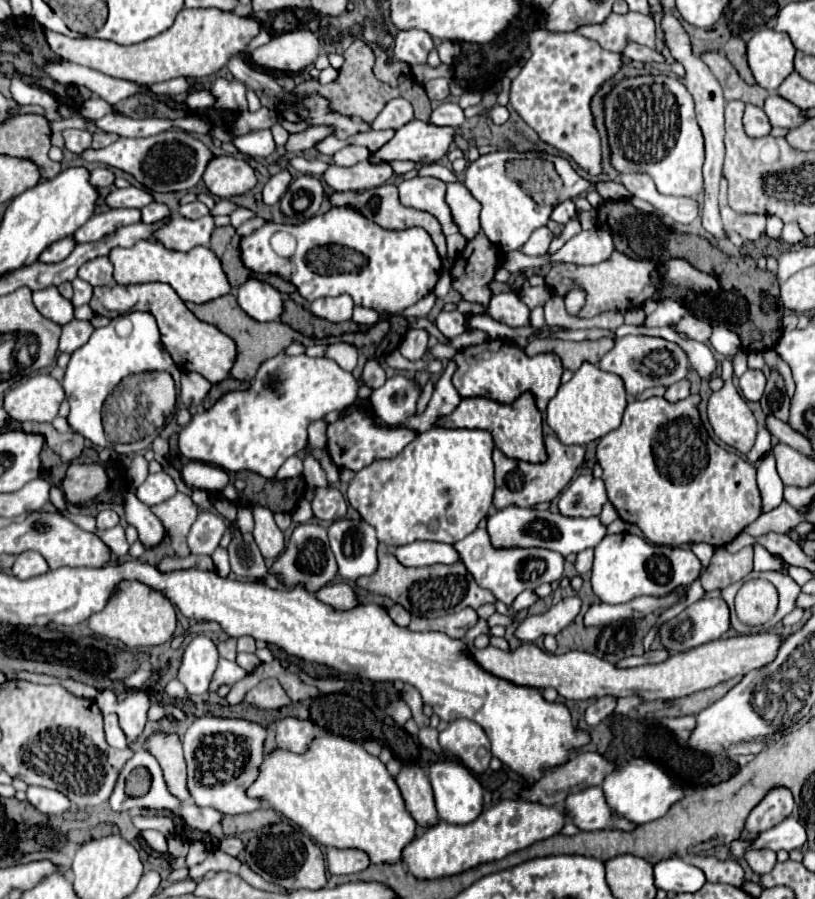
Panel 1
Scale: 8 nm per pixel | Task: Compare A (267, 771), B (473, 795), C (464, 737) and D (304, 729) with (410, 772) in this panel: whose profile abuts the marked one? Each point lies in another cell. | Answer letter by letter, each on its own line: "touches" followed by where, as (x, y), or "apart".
A: touches (404, 802)
B: touches (433, 794)
C: apart
D: apart

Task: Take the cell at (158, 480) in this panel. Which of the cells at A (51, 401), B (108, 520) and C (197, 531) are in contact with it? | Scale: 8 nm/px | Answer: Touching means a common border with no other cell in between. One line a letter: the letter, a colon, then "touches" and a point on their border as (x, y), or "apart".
A: apart
B: apart
C: apart

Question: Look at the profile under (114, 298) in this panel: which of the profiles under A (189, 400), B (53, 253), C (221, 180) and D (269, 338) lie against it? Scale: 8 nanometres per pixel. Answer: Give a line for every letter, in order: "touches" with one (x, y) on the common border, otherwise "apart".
A: touches (199, 374)
B: apart
C: apart
D: touches (218, 330)

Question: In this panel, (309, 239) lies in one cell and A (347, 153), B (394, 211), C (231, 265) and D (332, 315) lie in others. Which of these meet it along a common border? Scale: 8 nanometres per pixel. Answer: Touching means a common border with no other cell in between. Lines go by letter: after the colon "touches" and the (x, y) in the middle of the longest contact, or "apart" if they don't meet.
A: apart
B: touches (392, 229)
C: touches (242, 259)
D: touches (336, 296)

